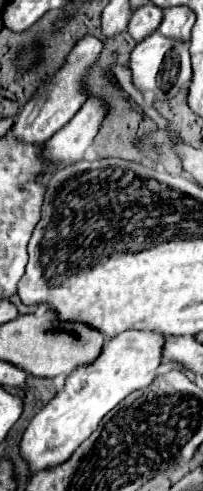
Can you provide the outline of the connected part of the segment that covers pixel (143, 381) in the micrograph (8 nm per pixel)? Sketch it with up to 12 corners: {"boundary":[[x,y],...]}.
{"boundary":[[127,330],[27,426],[31,472],[67,460],[159,374],[165,338]]}

